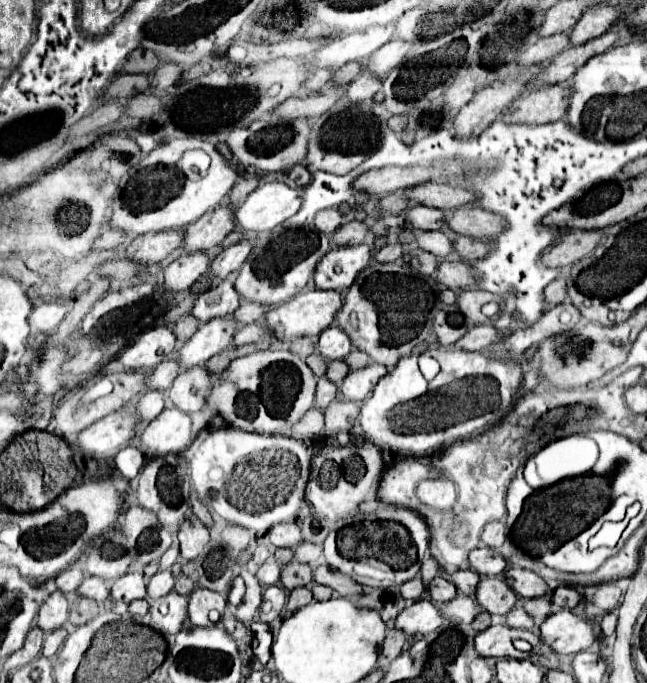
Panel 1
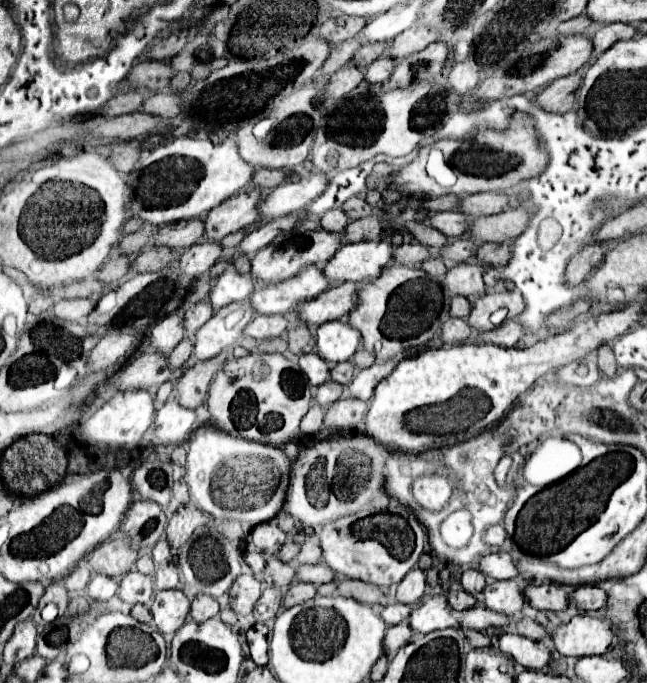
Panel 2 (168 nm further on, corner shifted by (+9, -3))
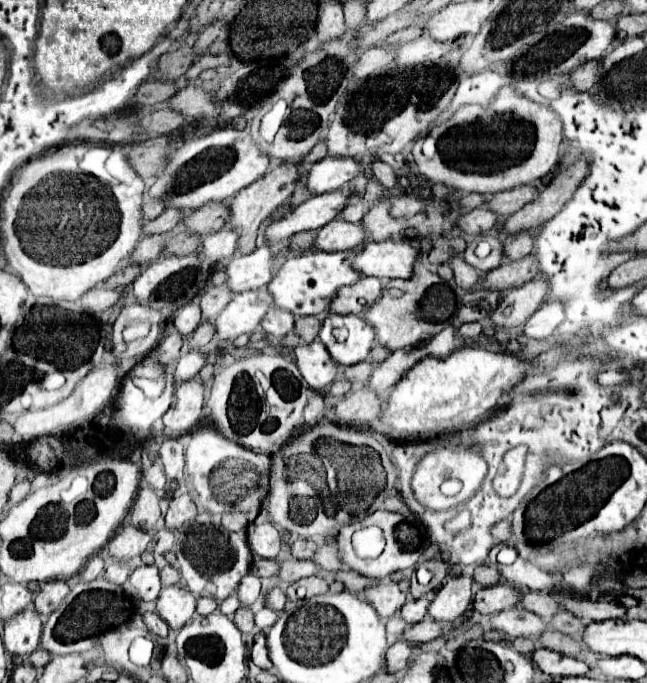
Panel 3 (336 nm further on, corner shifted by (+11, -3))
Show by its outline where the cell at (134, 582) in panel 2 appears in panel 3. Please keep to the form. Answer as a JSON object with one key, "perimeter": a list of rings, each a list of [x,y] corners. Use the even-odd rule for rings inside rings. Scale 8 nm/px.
{"perimeter":[[[140,565],[132,575],[130,575],[130,583],[138,589],[140,597],[144,601],[154,601],[162,589],[160,583],[160,575],[158,575],[158,567],[156,565]]]}

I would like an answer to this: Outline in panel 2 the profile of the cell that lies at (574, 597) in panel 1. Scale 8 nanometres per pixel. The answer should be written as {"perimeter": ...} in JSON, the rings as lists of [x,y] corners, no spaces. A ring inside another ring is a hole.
{"perimeter":[[[597,584],[581,585],[572,593],[572,600],[579,609],[598,610],[605,606],[608,596]]]}

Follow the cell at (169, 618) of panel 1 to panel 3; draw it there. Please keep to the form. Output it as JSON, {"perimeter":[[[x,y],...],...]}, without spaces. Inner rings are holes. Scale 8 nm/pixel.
{"perimeter":[[[172,585],[164,587],[156,601],[156,613],[168,623],[170,629],[182,629],[196,611],[196,597],[188,589]]]}

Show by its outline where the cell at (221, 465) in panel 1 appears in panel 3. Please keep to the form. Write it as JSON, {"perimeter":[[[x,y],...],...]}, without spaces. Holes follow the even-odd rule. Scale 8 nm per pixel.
{"perimeter":[[[200,427],[190,433],[190,443],[186,449],[186,489],[198,489],[188,491],[188,495],[204,511],[242,511],[252,513],[254,519],[260,511],[264,495],[268,493],[268,467],[270,457],[226,441],[226,437],[212,427]]]}

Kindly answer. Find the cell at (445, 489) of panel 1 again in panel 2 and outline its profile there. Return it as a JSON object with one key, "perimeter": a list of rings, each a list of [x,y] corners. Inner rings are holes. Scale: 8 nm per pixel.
{"perimeter":[[[422,475],[414,481],[414,499],[428,511],[444,509],[452,495],[452,485],[446,475]]]}

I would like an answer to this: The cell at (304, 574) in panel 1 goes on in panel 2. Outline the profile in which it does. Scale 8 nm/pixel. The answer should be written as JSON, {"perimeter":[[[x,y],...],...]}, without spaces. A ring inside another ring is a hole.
{"perimeter":[[[320,563],[320,565],[298,565],[296,567],[296,581],[321,585],[336,580],[337,577],[332,569],[326,567],[324,563]]]}

